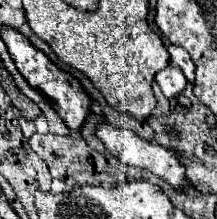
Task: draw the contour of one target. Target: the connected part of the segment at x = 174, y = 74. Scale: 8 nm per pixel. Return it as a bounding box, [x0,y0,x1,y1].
[156,65,188,99]

